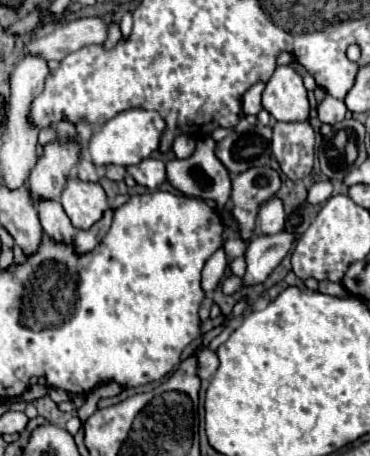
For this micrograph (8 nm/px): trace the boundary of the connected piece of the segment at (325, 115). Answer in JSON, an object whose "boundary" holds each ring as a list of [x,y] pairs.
{"boundary":[[[327,95],[321,105],[319,105],[319,119],[321,123],[329,123],[329,125],[335,125],[337,121],[343,121],[345,119],[345,113],[347,113],[347,107],[343,101]]]}

